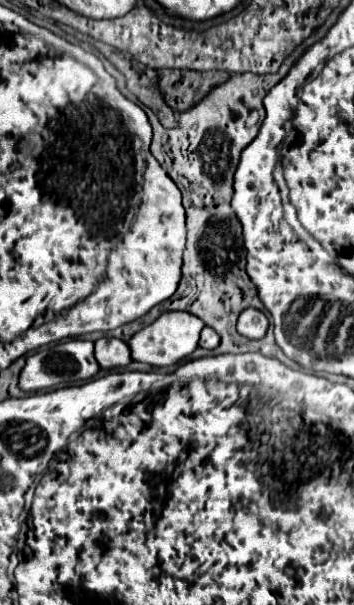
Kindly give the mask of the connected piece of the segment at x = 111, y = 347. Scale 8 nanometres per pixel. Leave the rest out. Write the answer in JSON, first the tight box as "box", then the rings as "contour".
{"box":[95,338,131,370],"contour":[[[99,338],[95,340],[95,360],[103,370],[125,368],[131,362],[131,350],[121,338]]]}

